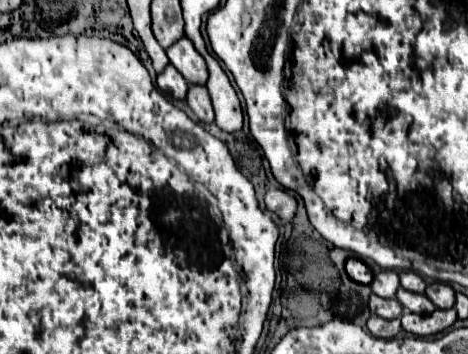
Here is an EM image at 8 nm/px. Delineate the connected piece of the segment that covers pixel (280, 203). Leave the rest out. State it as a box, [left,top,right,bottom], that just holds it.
[265,188,297,222]

